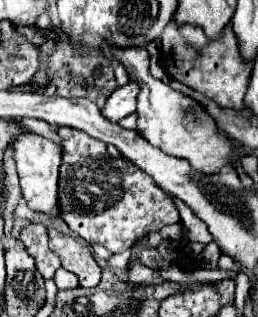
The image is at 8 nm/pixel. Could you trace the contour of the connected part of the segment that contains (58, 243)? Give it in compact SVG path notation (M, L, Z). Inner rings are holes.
M51 229L49 233L51 249L61 257L63 269L75 273L79 277L81 287L95 287L101 279L101 267L93 259L89 247L77 241L71 235L61 235Z

